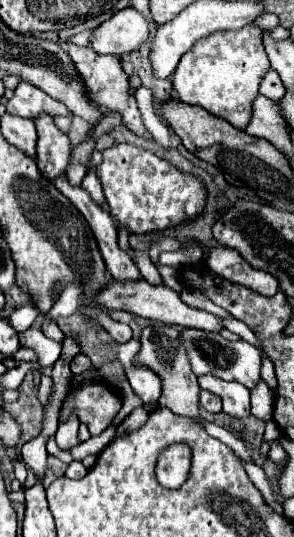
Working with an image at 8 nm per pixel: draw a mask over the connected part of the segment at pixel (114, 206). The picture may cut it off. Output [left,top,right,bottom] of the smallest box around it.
[96,144,208,234]

